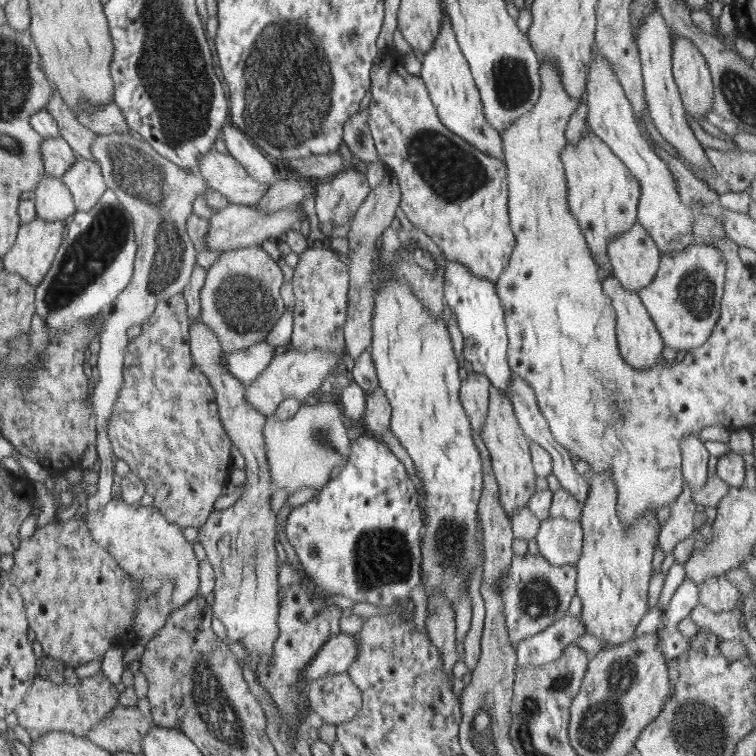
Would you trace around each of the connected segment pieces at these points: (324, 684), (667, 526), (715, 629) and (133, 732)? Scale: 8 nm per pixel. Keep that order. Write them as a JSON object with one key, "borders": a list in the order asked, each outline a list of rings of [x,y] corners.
{"borders":[[[[328,673],[312,681],[308,688],[310,708],[317,712],[324,723],[338,725],[352,720],[358,715],[361,706],[364,704],[364,695],[361,687],[350,678],[348,673]]],[[[684,483],[680,496],[670,504],[670,516],[662,526],[661,541],[658,544],[665,556],[674,552],[674,547],[695,529],[698,519],[696,505],[688,484]]],[[[741,594],[740,597],[736,608],[729,612],[714,612],[706,608],[702,603],[698,603],[692,608],[692,612],[689,615],[696,623],[696,626],[708,630],[711,637],[718,636],[722,641],[732,639],[742,634],[739,621],[743,615],[741,610],[744,608],[745,596]]],[[[138,706],[120,710],[124,714],[108,714],[102,718],[86,738],[105,747],[113,755],[118,752],[132,752],[134,754],[143,752],[142,737],[154,727],[153,719],[145,716]]]]}

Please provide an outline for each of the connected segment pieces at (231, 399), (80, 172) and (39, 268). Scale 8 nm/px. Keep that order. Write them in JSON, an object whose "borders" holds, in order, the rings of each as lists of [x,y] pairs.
{"borders":[[[[198,315],[190,324],[190,347],[194,362],[202,368],[206,379],[213,384],[213,390],[217,391],[218,410],[221,411],[222,422],[225,423],[226,430],[229,431],[230,438],[234,440],[234,446],[238,448],[240,454],[246,461],[246,485],[244,493],[240,498],[228,509],[214,510],[214,514],[210,517],[210,522],[201,528],[199,534],[199,542],[206,551],[208,558],[215,573],[214,587],[214,618],[218,620],[218,624],[223,628],[223,633],[230,642],[242,642],[252,660],[258,660],[260,657],[270,657],[274,653],[274,644],[280,636],[280,627],[278,626],[278,617],[280,616],[280,589],[278,584],[278,556],[274,550],[274,536],[276,536],[276,512],[272,510],[270,498],[276,491],[272,479],[270,479],[269,459],[266,453],[264,428],[268,416],[260,413],[248,401],[246,401],[246,385],[240,379],[235,378],[223,362],[224,351],[221,342],[216,333],[207,326],[201,316]]],[[[80,155],[76,157],[76,164],[61,179],[72,193],[76,211],[86,212],[94,208],[107,186],[98,162]]],[[[36,217],[29,223],[22,223],[21,232],[17,234],[16,244],[2,257],[4,271],[22,275],[32,286],[38,286],[45,280],[50,267],[56,260],[58,248],[62,244],[62,234],[64,234],[64,224],[61,220],[45,221]]]]}

